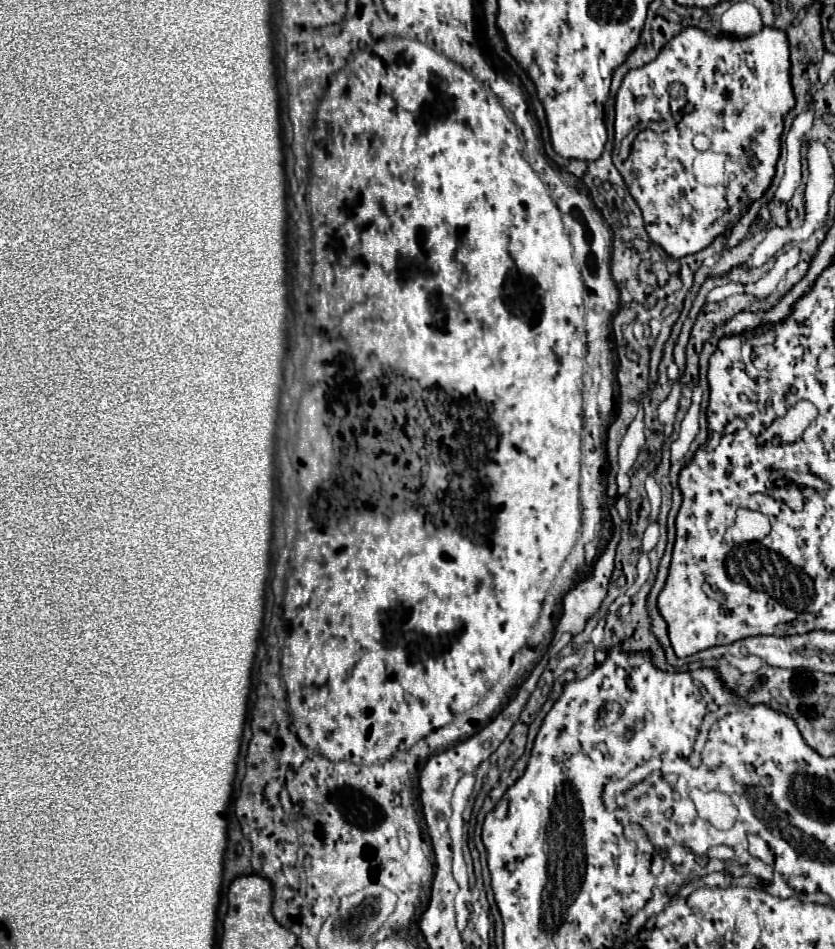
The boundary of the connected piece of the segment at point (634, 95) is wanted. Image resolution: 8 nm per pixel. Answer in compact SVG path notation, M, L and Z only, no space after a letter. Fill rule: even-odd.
M687 27L667 47L659 57L641 69L631 69L617 93L617 117L615 117L615 149L613 163L623 175L625 185L629 187L633 199L643 211L645 229L657 245L661 245L671 257L679 259L691 253L699 253L711 241L729 231L745 213L747 205L763 195L775 175L775 163L779 159L779 135L783 131L783 115L795 105L793 89L789 81L789 47L787 37L779 29L763 27L759 33L747 39L735 37L709 37L701 29ZM679 83L683 93L679 97L671 95L671 85ZM661 125L665 129L653 131L649 127ZM705 133L713 139L711 151L725 153L725 181L713 187L697 183L691 165L697 157L693 147L693 137ZM743 161L753 169L749 179Z

